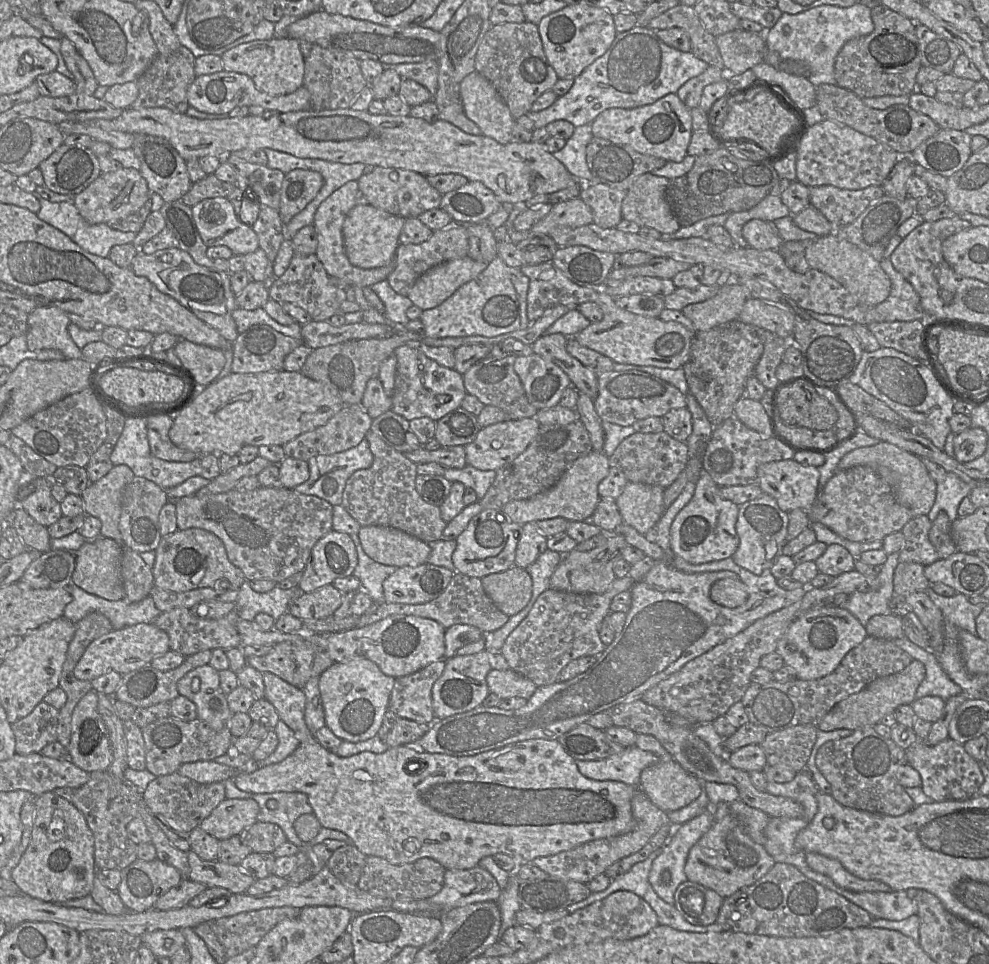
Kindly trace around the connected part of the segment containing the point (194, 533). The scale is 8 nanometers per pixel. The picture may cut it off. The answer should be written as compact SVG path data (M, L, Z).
M204 529L177 530L164 536L155 554L152 567L154 586L164 591L186 592L198 588L212 588L218 593L225 593L239 590L246 580L242 570L229 561L221 539Z

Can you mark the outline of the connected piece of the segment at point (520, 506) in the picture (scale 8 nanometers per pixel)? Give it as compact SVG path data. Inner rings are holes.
M592 450L576 459L553 487L530 498L508 502L501 511L510 522L521 525L556 517L568 521L584 521L592 516L600 500L598 485L608 475L609 468L609 457L604 452Z

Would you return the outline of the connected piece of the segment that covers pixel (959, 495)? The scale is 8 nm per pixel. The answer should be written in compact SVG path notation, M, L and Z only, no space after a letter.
M947 472L943 482L937 483L935 503L928 513L933 522L940 512L945 512L953 522L958 518L957 510L961 501L968 497L972 487L959 479L955 474Z

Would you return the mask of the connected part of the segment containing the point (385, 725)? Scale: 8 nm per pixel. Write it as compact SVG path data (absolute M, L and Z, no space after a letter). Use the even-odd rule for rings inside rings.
M388 710L377 736L389 747L416 745L416 742L426 734L429 728L430 724L401 718Z

